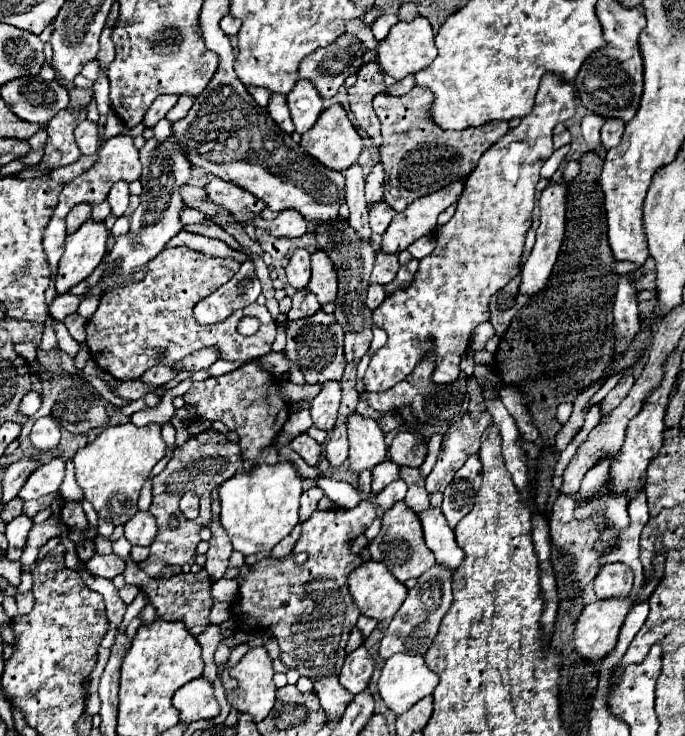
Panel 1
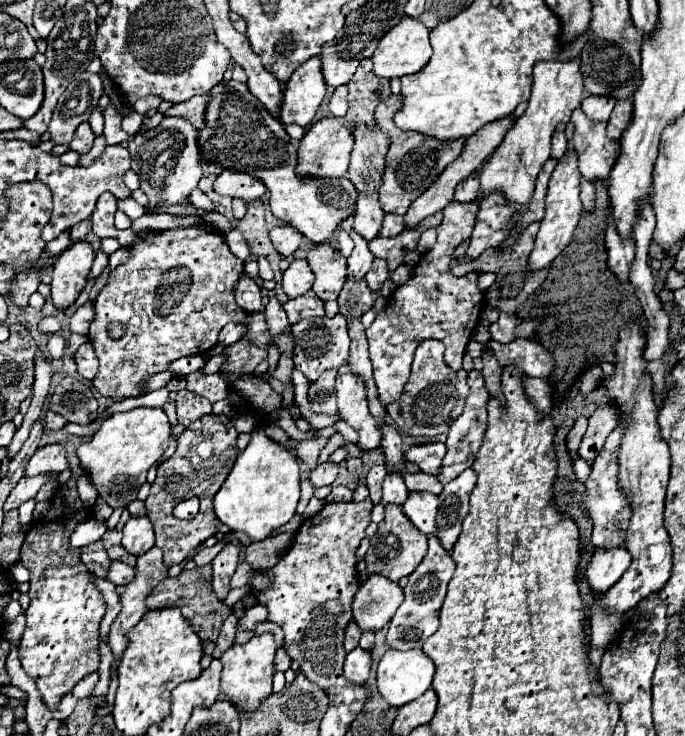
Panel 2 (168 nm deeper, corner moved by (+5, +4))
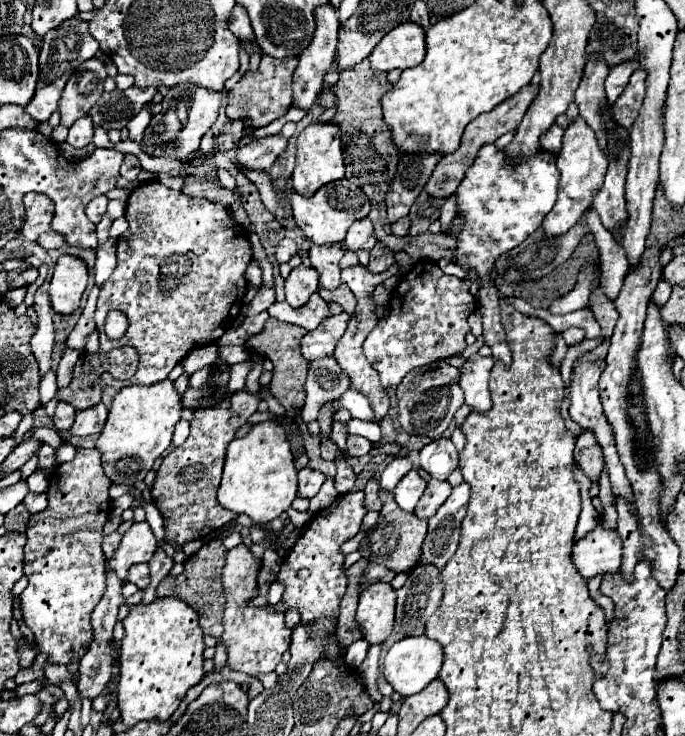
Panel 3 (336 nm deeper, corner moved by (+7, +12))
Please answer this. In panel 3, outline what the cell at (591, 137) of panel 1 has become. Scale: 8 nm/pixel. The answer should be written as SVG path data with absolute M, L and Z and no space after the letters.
M628 60L624 64L620 64L618 68L612 68L608 78L606 78L606 98L610 104L614 104L614 100L622 94L622 90L626 88L630 76L640 68L640 60Z

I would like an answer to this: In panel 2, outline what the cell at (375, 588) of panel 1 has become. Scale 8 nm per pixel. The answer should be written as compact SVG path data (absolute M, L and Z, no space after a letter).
M370 574L354 596L354 620L362 630L376 632L390 622L402 600L402 588L396 582L388 580L386 576Z

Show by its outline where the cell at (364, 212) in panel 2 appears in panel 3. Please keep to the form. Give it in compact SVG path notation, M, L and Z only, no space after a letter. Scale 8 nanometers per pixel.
M370 220L352 224L352 228L348 230L348 236L344 240L344 246L352 252L356 252L356 250L370 252L374 248L374 244L376 244L376 236L374 236L374 228L372 228Z

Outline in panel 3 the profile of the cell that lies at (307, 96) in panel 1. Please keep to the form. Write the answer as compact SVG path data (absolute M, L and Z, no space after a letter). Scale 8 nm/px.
M332 4L316 8L314 16L316 16L316 32L314 32L310 46L304 48L304 52L298 56L300 62L298 62L298 68L294 72L294 84L292 84L294 106L306 108L306 110L314 106L314 102L318 100L318 96L322 92L322 80L324 80L324 74L328 72L328 68L332 66L332 58L334 58L336 44L338 44L338 28L340 28L336 8Z

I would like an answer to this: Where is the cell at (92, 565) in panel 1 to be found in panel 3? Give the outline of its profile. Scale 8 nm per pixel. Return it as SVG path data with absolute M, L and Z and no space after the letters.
M136 564L136 568L132 568L132 572L128 572L128 580L132 584L136 584L140 590L148 588L148 584L150 584L150 568L148 568L148 564Z

